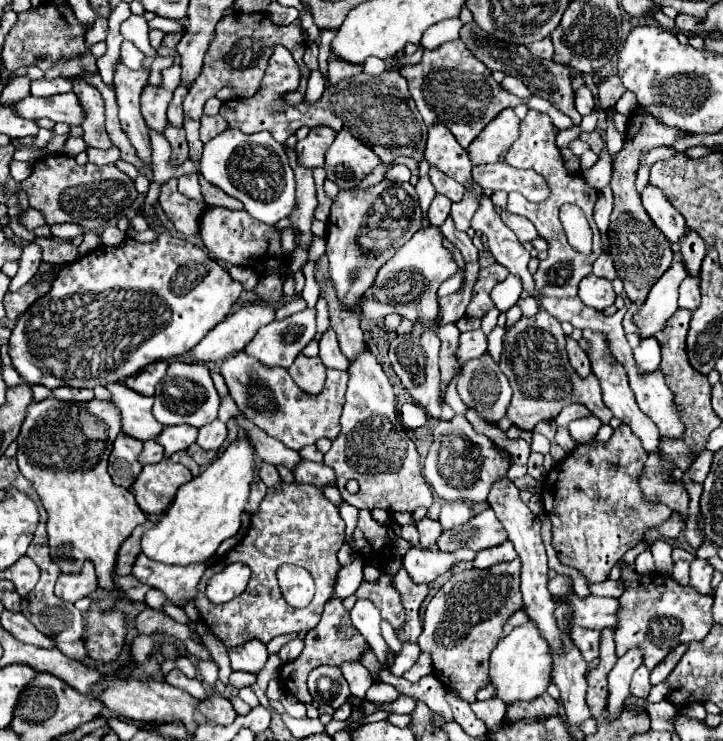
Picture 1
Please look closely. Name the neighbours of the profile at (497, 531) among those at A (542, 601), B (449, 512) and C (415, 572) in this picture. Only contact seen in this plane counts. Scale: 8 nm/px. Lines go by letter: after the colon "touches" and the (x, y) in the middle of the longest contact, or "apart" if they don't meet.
A: touches (499, 521)
B: touches (459, 525)
C: touches (456, 549)

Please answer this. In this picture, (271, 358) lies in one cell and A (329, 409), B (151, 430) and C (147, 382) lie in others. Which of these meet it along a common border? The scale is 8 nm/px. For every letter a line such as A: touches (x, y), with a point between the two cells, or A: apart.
A: touches (262, 363)
B: apart
C: apart

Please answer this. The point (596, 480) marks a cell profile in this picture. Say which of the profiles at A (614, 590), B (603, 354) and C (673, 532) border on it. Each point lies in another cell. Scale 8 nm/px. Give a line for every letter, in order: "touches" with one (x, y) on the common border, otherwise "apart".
A: touches (598, 582)
B: touches (636, 437)
C: touches (664, 520)

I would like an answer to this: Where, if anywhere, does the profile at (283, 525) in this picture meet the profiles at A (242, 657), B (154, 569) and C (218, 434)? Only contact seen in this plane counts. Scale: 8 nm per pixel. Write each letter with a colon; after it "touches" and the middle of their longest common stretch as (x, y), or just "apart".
A: touches (247, 641)
B: touches (200, 580)
C: apart

